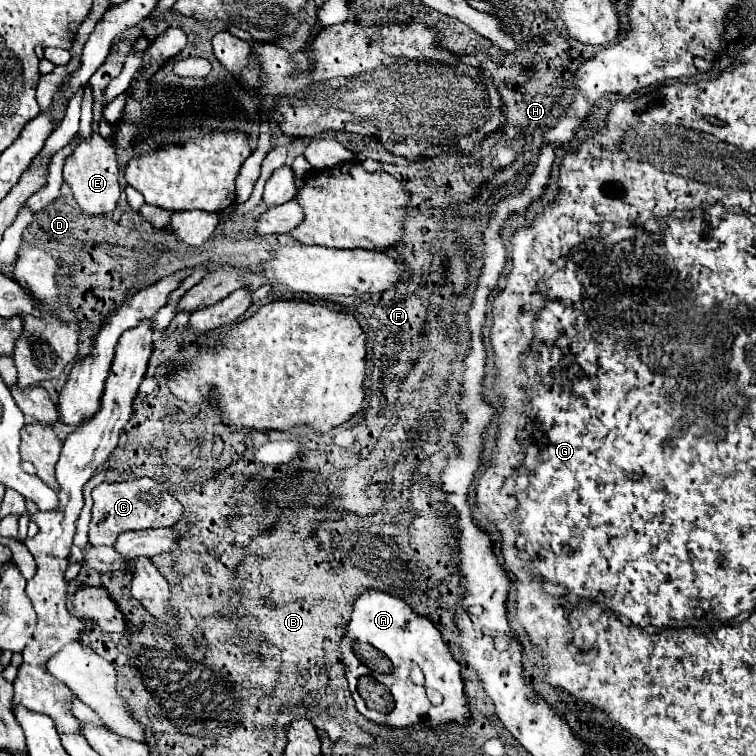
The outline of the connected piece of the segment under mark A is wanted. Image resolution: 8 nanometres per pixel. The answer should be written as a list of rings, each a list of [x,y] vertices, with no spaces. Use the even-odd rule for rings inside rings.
[[[364,590],[362,596],[354,600],[348,632],[342,640],[342,652],[348,664],[346,678],[356,710],[370,722],[390,728],[408,728],[418,722],[432,722],[440,726],[452,722],[458,726],[468,726],[472,722],[470,706],[464,694],[464,680],[460,676],[460,664],[450,654],[438,628],[430,620],[414,614],[412,608],[400,598],[386,592]],[[354,644],[364,644],[384,654],[394,664],[394,670],[390,674],[374,672],[360,660],[360,656],[356,656]],[[412,664],[416,664],[424,674],[422,686],[416,686],[410,680]]]

